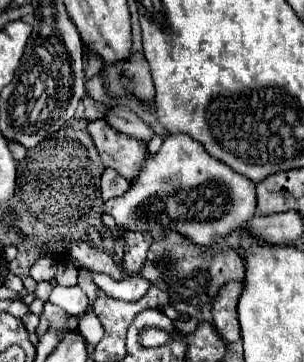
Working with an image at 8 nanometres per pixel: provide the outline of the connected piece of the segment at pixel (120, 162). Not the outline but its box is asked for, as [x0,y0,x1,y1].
[87,118,147,181]

